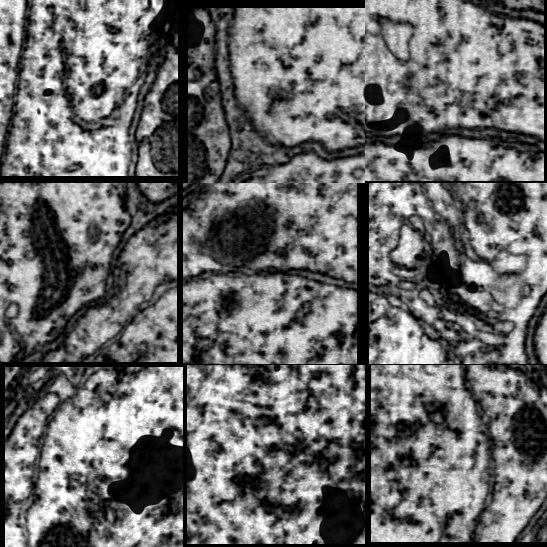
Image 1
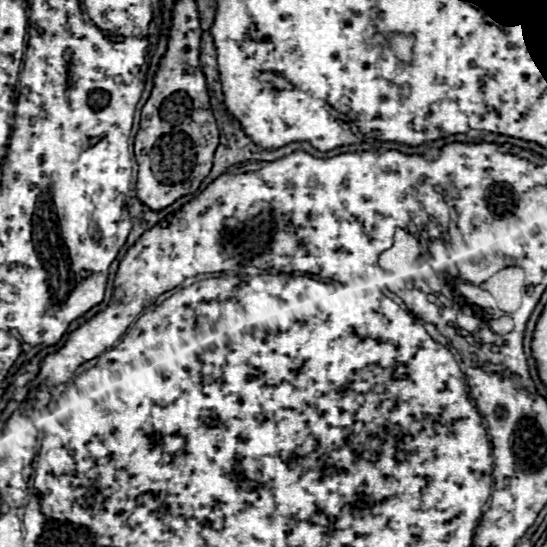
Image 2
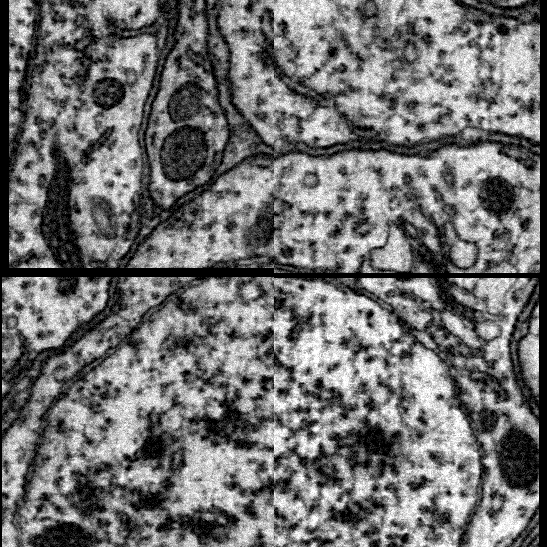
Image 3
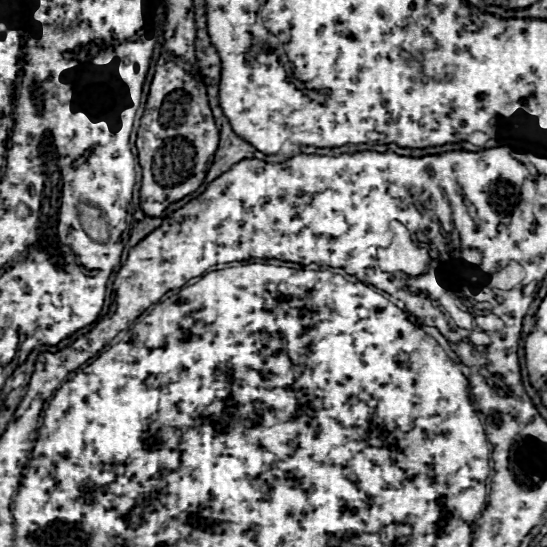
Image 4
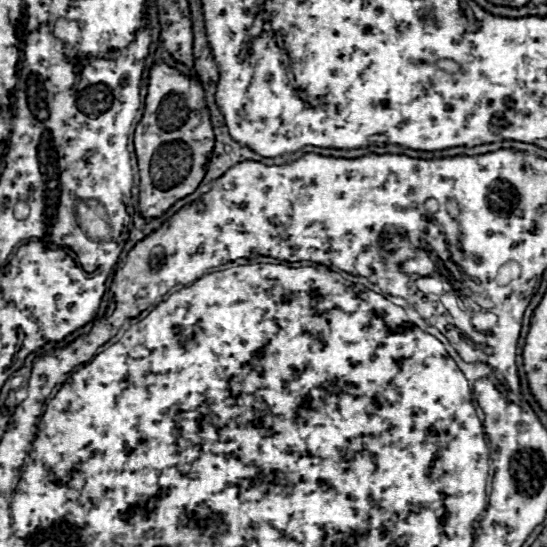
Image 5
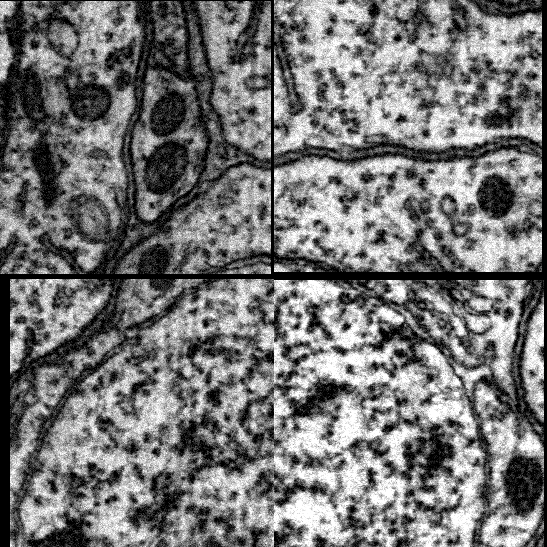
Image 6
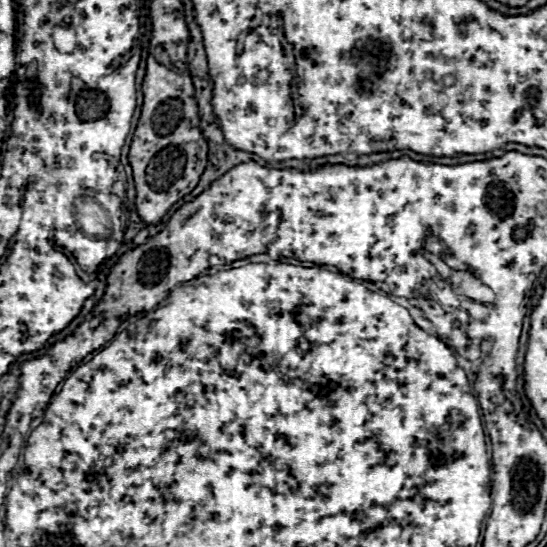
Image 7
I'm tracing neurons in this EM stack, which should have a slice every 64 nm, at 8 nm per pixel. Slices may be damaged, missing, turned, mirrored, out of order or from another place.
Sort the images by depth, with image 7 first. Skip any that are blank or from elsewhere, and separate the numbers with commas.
7, 6, 5, 4, 3, 2, 1

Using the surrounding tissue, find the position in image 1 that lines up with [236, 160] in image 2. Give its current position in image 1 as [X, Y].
[246, 166]

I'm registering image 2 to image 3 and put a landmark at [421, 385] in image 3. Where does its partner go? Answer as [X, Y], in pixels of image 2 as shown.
[433, 379]

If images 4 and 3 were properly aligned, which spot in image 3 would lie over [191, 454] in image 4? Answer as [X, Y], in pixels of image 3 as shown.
[192, 457]

